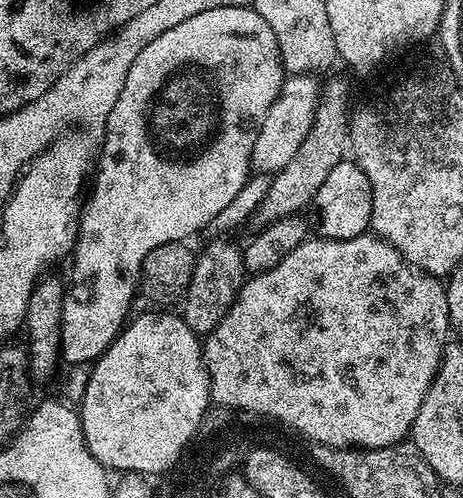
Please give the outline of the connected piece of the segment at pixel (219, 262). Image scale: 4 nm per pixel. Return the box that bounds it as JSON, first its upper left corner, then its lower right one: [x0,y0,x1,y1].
[182,236,246,336]

